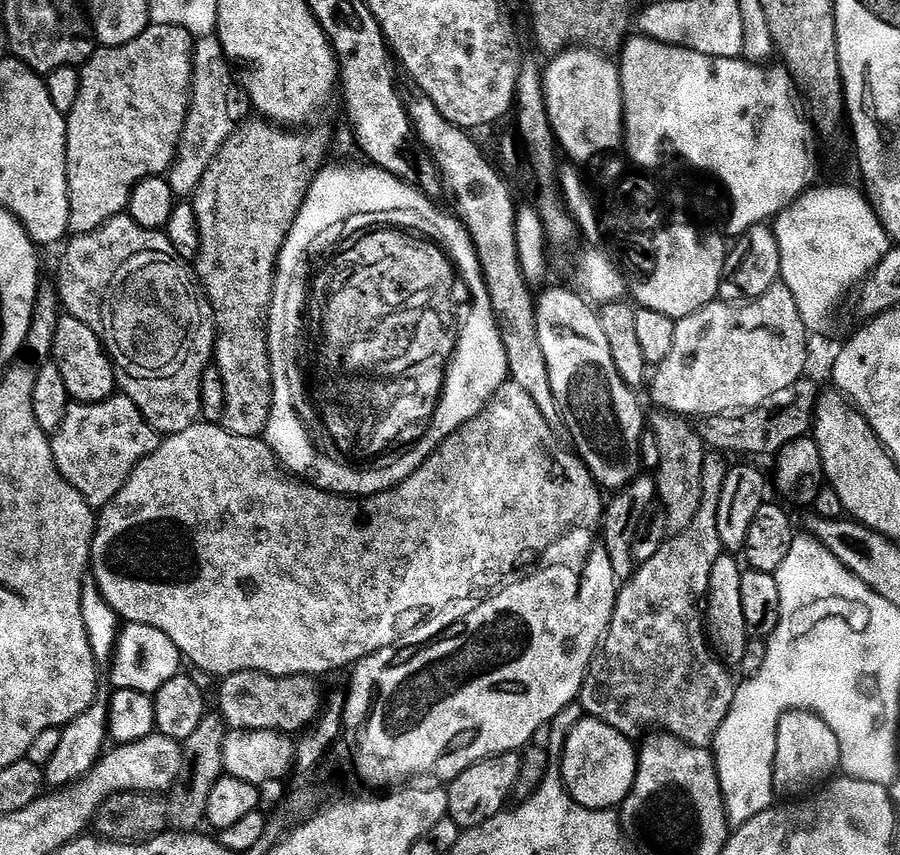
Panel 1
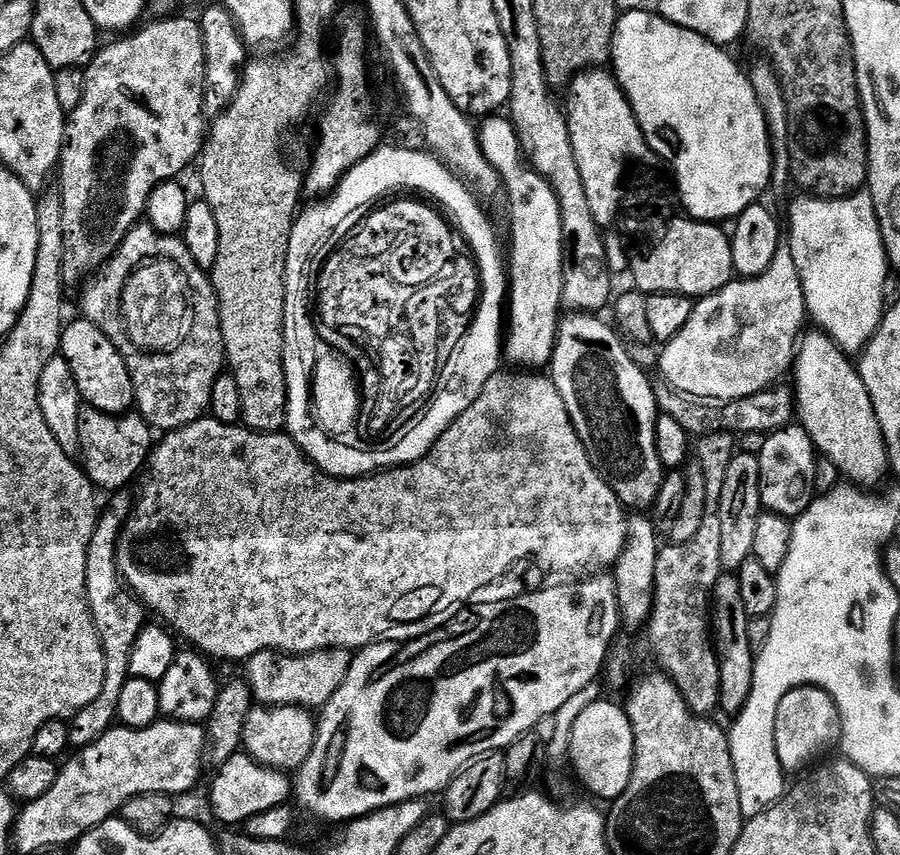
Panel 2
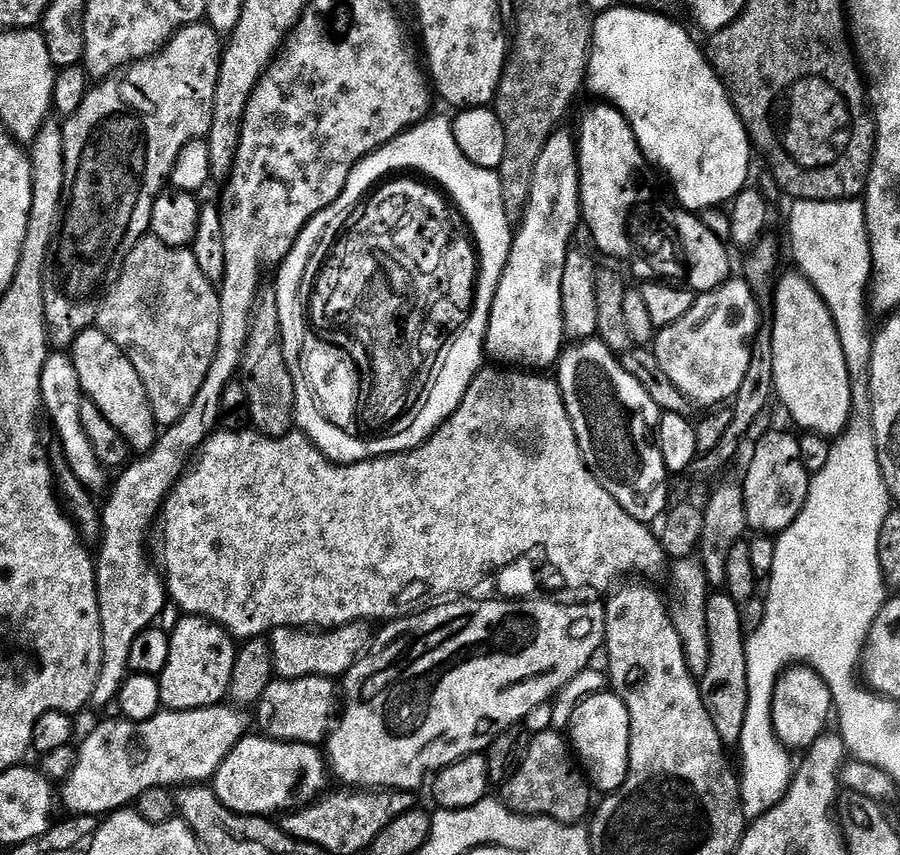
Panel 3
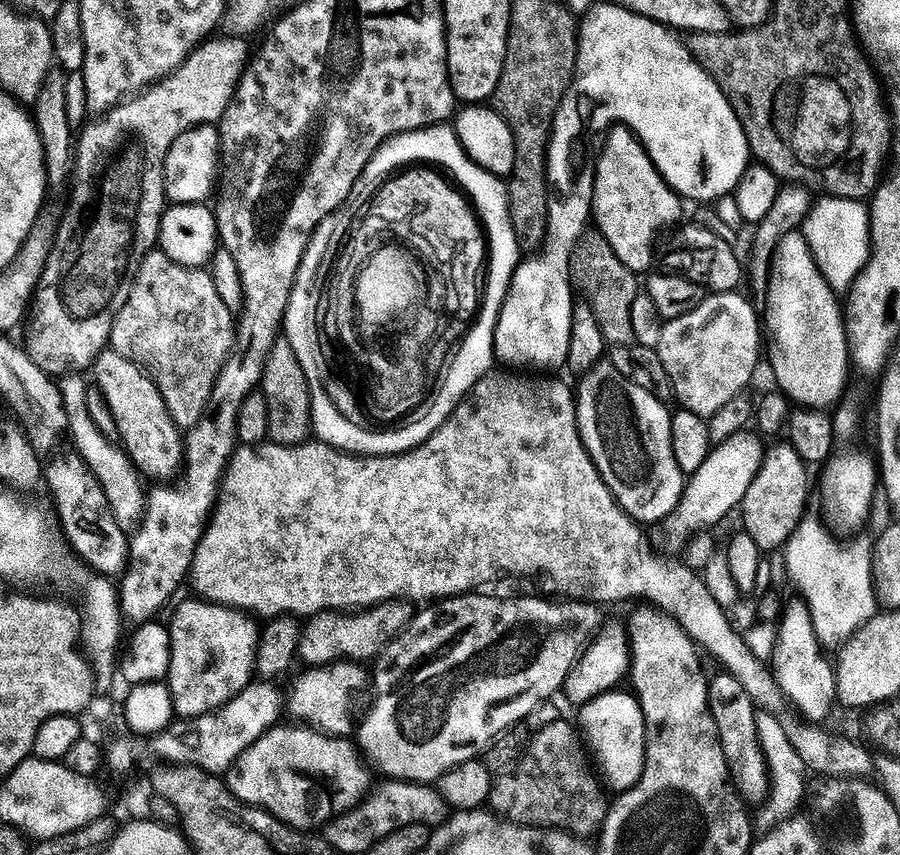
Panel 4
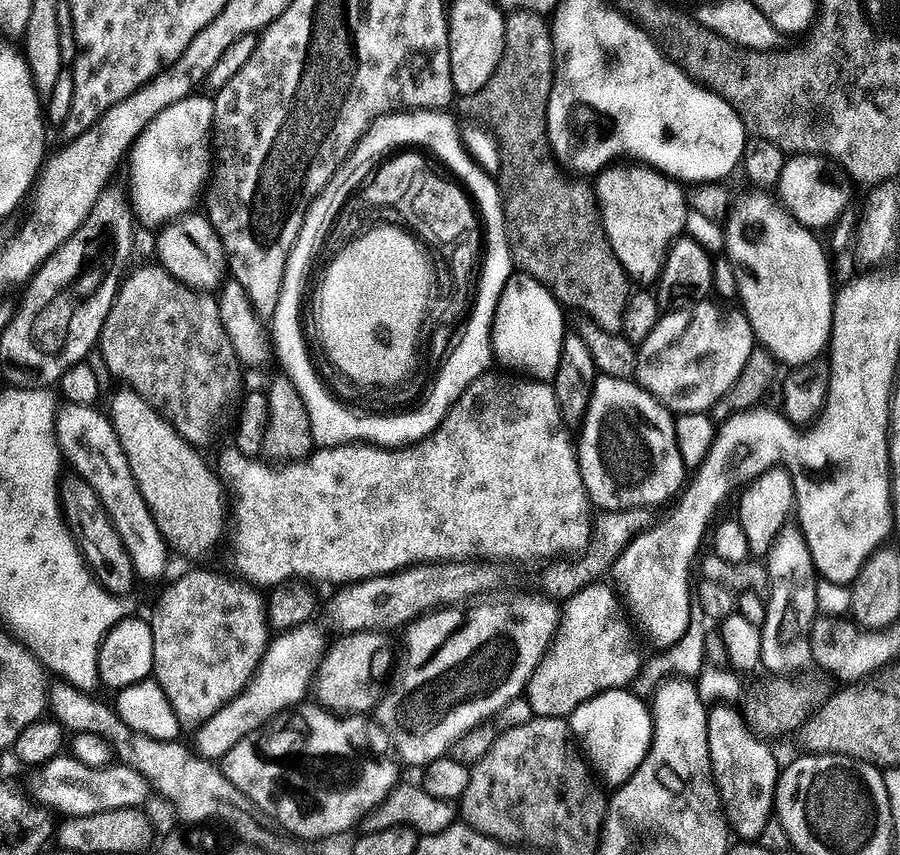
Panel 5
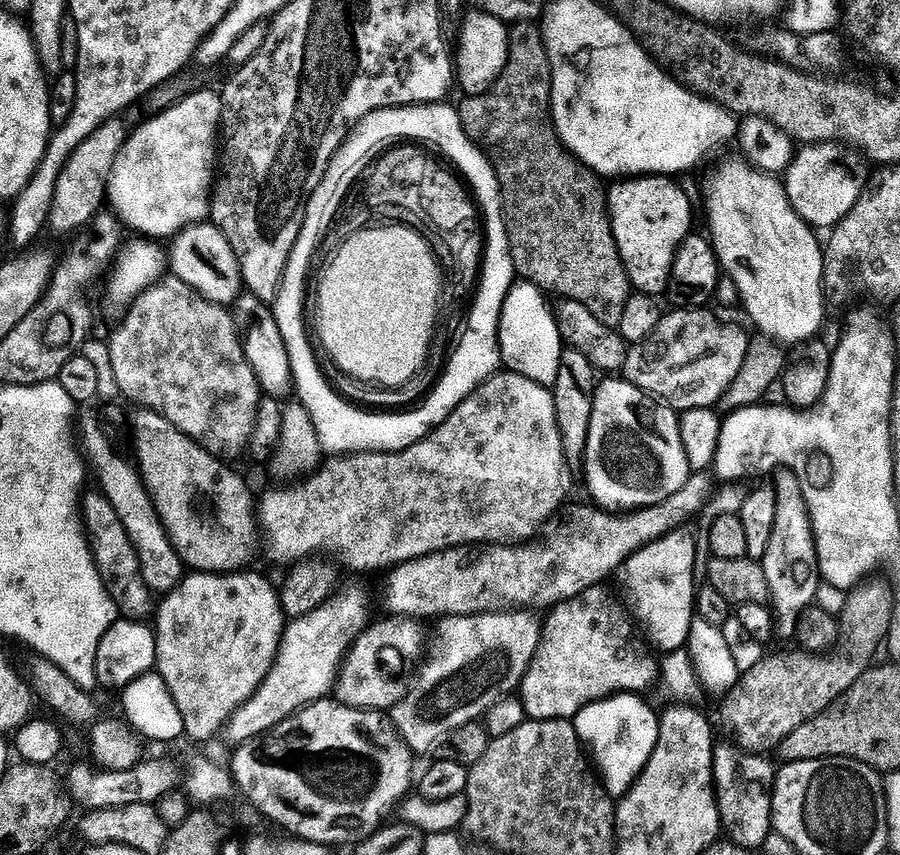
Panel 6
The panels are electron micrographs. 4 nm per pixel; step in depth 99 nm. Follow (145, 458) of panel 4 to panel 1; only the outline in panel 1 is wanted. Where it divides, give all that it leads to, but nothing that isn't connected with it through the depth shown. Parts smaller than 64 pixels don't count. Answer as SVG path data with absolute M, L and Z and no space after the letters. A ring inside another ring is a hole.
M71 318L61 319L56 326L54 342L52 343L51 359L62 376L69 397L77 404L101 404L110 399L118 388L118 373L104 345L82 322Z

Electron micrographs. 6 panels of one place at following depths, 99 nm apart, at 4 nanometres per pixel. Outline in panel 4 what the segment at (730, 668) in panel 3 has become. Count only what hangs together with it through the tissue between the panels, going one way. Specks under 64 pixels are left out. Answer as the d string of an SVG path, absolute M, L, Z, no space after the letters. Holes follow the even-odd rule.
M727 674L711 677L708 685L708 710L714 725L714 735L720 752L728 763L730 783L745 805L760 806L767 801L770 791L768 762L760 745L756 718L758 709L746 694L742 682Z

